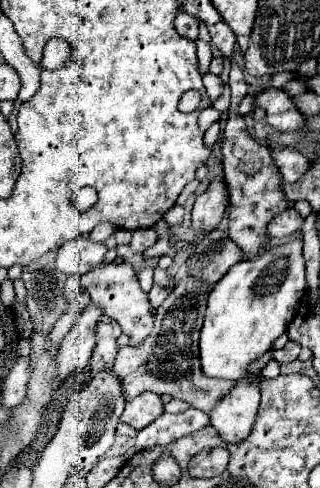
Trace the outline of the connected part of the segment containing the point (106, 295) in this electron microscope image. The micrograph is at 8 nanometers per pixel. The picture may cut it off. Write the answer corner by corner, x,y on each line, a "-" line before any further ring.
125,262
123,264
99,264
93,272
89,272
89,276
79,278
79,282
89,292
91,302
97,304
107,316
119,322
123,334
129,336
129,346
135,348
143,344
143,340
153,330
153,312
151,312
153,308
147,300
147,294
139,286
135,270
129,264
127,266

